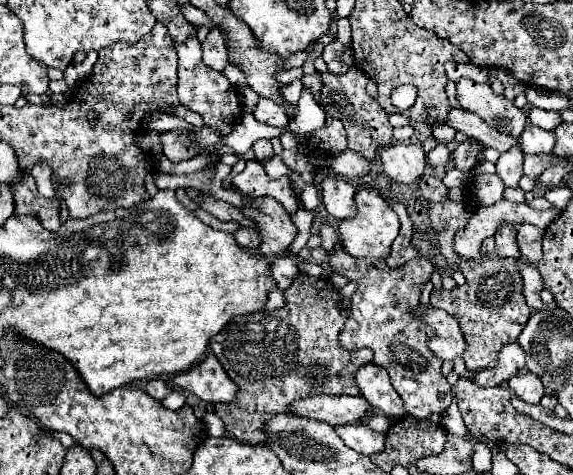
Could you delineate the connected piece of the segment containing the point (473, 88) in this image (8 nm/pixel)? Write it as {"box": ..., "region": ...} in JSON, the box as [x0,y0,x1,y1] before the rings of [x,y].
{"box":[457,79,527,137],"region":[[[471,79],[457,81],[457,101],[463,109],[479,115],[487,125],[507,133],[511,137],[519,137],[525,129],[527,117],[525,113],[513,105],[513,101],[505,101],[503,95],[497,95],[489,85],[475,83]]]}

